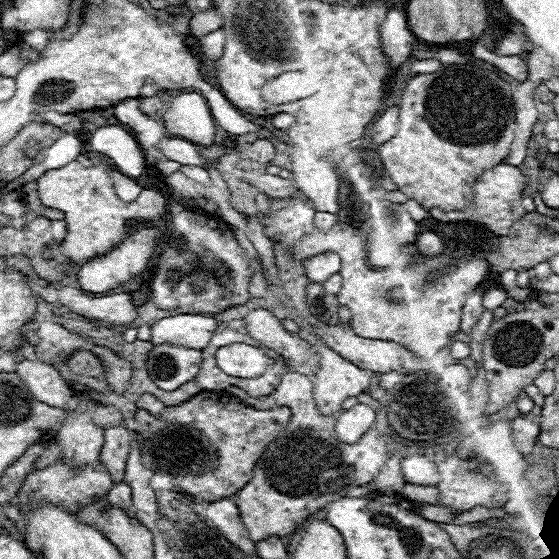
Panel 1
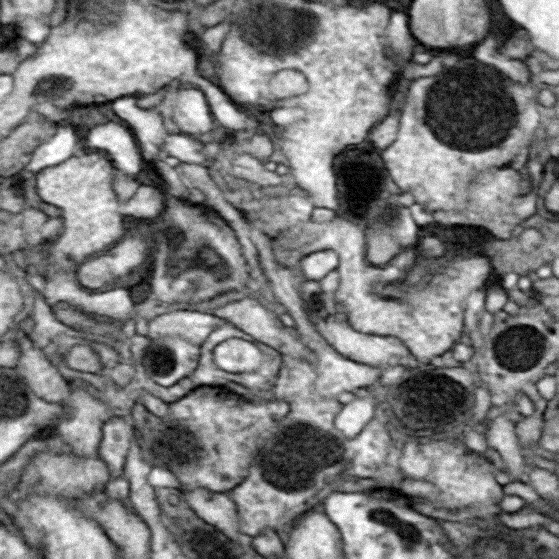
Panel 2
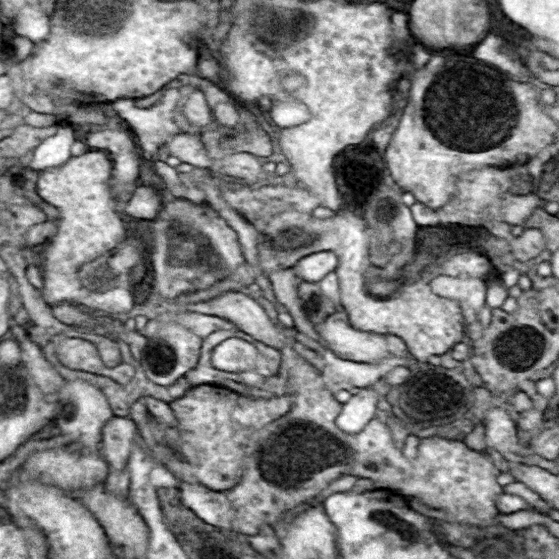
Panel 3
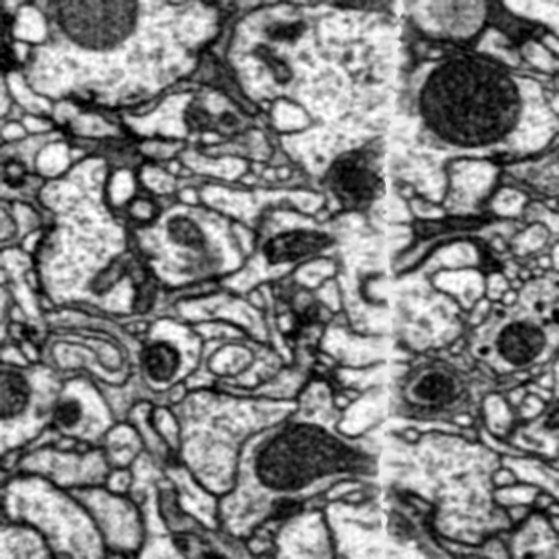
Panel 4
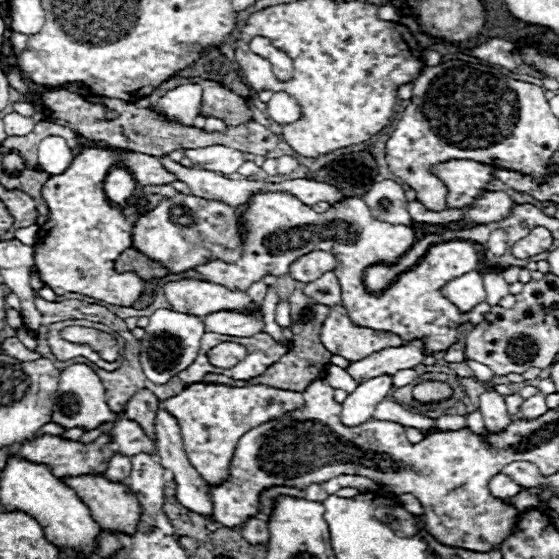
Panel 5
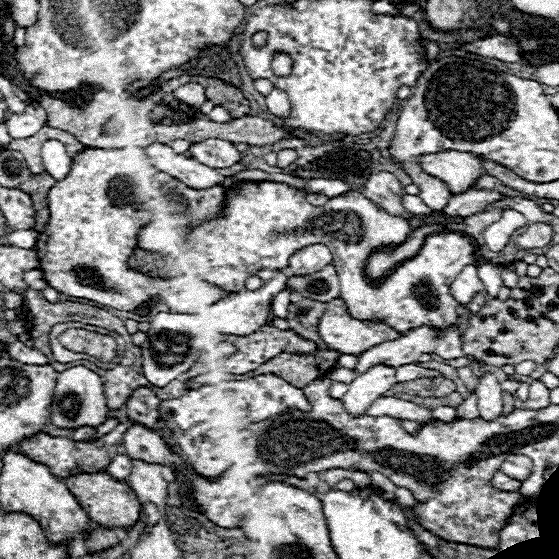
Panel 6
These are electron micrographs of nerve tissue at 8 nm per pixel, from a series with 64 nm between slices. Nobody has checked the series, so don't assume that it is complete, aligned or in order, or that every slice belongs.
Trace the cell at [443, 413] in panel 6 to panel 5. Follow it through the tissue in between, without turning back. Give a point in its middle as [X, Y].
[452, 423]

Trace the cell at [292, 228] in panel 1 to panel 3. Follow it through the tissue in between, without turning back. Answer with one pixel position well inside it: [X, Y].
[259, 207]

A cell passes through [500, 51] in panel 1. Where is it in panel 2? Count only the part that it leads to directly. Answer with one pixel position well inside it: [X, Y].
[520, 46]

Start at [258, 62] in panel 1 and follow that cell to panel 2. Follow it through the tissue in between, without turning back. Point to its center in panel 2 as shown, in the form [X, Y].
[343, 52]

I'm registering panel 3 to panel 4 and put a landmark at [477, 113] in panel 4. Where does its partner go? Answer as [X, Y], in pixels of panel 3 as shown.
[477, 119]

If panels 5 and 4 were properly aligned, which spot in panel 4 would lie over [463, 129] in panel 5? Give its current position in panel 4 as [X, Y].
[463, 123]

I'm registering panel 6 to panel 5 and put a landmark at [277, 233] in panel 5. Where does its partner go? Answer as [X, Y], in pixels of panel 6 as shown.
[276, 229]

